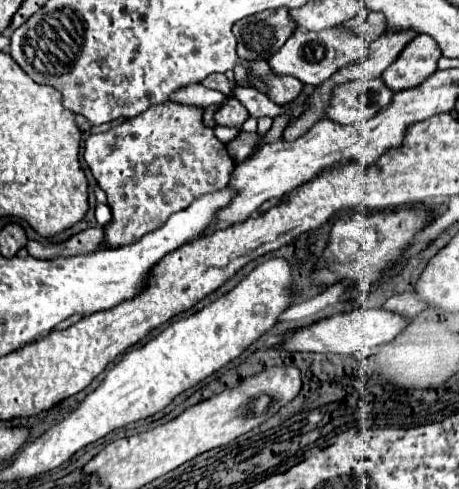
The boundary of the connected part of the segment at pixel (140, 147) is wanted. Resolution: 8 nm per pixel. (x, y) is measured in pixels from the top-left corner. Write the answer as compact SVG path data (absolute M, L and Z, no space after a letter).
M165 102L151 106L149 110L125 120L119 126L109 128L101 134L91 134L85 142L85 162L91 168L97 184L103 188L109 200L113 222L105 226L105 244L119 248L137 242L147 232L161 228L167 218L179 210L185 210L197 196L221 190L229 184L235 170L235 162L227 154L223 142L217 140L215 132L201 122L203 110L197 106Z

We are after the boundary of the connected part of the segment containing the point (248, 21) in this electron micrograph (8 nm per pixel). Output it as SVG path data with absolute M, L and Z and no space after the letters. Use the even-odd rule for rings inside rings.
M265 10L243 18L233 26L237 38L237 56L241 60L271 58L293 34L297 24L289 18L289 10Z

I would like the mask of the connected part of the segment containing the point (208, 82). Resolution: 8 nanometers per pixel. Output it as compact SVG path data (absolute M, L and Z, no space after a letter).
M211 74L209 78L203 80L203 84L205 84L207 88L217 90L217 92L225 92L227 98L233 96L233 84L225 78L225 74Z

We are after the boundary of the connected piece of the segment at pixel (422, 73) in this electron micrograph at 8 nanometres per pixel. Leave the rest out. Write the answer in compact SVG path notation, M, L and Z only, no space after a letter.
M419 34L403 48L399 58L381 74L381 78L393 92L409 90L425 82L425 78L437 70L439 58L441 50L437 42L425 34Z

